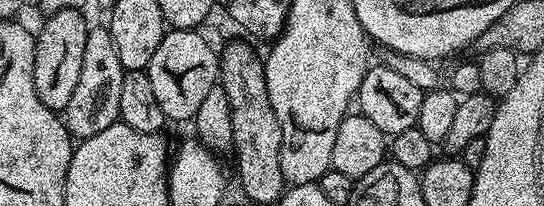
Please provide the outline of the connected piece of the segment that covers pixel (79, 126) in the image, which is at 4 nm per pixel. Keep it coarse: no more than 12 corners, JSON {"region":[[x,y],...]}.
{"region":[[94,26],[63,118],[80,141],[119,119],[126,69]]}

